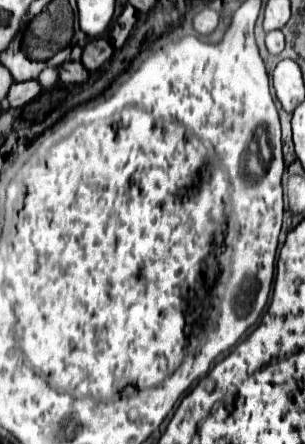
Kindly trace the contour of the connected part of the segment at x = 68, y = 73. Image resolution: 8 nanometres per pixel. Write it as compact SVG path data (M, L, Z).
M64 62L60 66L60 80L64 84L82 84L88 80L88 70L82 62Z

